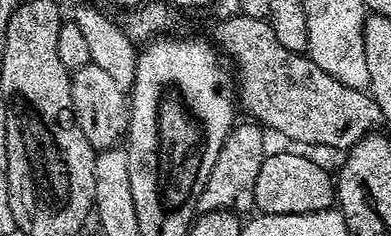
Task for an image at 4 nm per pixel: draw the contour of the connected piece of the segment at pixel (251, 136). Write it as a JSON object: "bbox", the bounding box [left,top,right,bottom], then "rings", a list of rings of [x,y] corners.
{"bbox":[200,121,268,212],"rings":[[[239,121],[231,130],[220,148],[220,156],[216,156],[216,164],[212,164],[212,172],[204,184],[200,199],[206,210],[243,212],[255,209],[256,176],[260,176],[260,164],[266,159],[268,147],[262,139],[263,127],[253,121],[245,121]]]}

